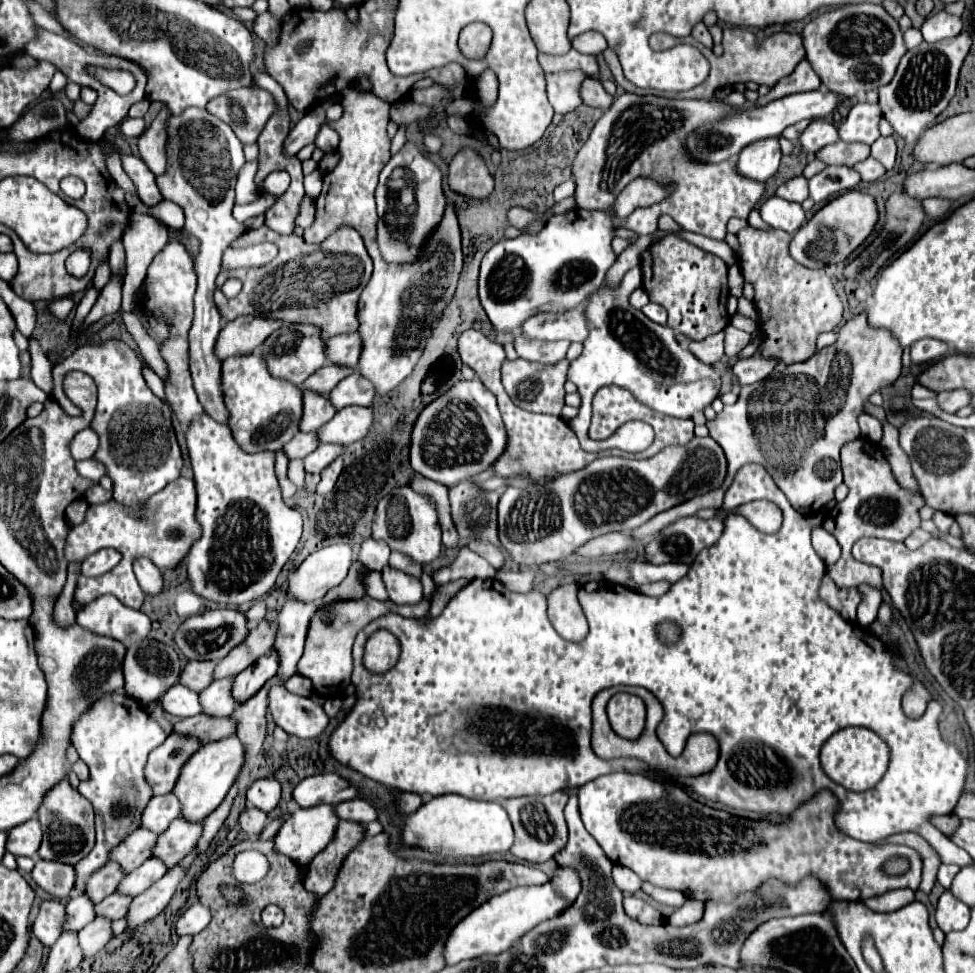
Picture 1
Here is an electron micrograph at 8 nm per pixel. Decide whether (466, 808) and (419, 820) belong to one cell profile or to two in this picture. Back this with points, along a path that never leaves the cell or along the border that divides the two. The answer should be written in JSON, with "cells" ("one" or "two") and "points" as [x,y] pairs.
{"cells":"one","points":[[442,812]]}

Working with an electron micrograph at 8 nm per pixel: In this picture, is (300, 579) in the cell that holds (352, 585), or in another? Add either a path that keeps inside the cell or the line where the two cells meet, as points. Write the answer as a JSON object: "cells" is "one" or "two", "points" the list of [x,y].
{"cells":"two","points":[[318,603],[325,599],[330,589],[342,583],[347,577],[354,561]]}

